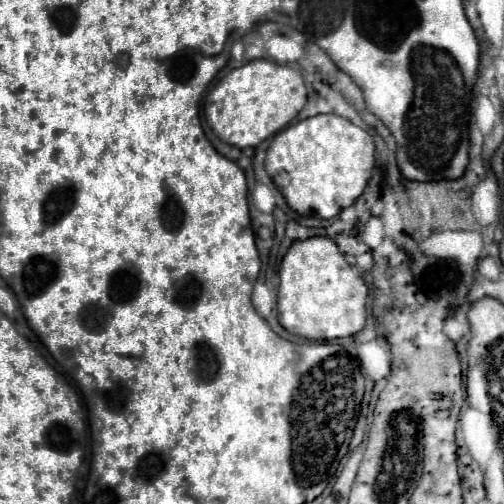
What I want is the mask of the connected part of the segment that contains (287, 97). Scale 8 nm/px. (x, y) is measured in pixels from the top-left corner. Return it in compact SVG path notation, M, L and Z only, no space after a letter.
M253 59L227 73L205 97L205 119L213 133L239 149L257 147L263 139L287 127L305 105L303 75L289 65Z

